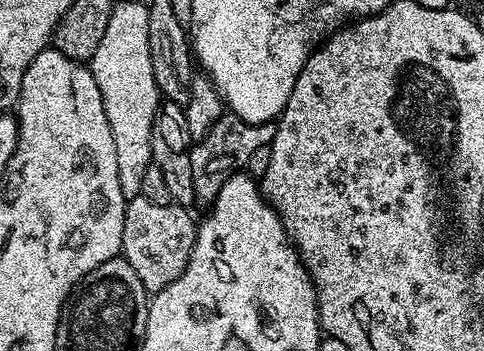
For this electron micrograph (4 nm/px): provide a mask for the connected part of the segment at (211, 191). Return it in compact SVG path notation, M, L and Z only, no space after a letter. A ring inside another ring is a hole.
M228 111L214 123L203 140L197 140L188 150L190 155L190 175L192 176L192 191L197 202L212 203L221 196L222 183L228 181L231 173L241 168L243 161L248 161L260 148L271 146L276 134L275 124L255 125L246 123L238 115Z

